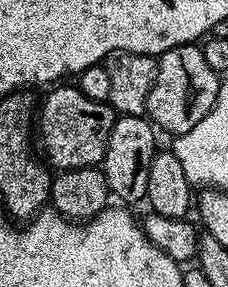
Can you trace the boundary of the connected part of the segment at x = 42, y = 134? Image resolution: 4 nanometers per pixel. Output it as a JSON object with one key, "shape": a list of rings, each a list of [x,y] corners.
{"shape":[[[56,84],[48,92],[52,93],[41,101],[37,111],[37,137],[46,160],[56,170],[89,169],[102,162],[117,114],[108,102],[89,99],[74,84],[67,84]]]}

